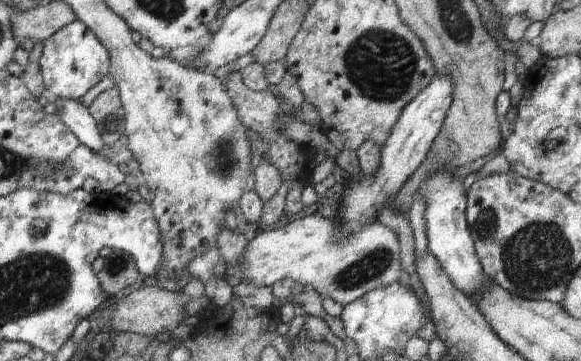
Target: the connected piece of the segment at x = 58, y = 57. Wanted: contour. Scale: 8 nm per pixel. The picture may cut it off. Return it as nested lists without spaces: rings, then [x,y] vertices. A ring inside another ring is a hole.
[[[77,20],[44,40],[38,64],[47,94],[82,101],[84,95],[109,73],[110,57],[94,33]]]

